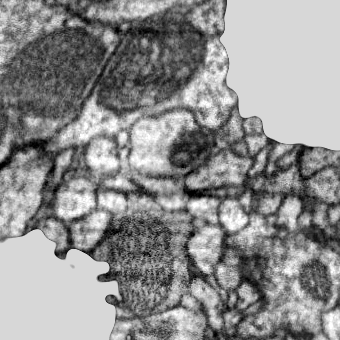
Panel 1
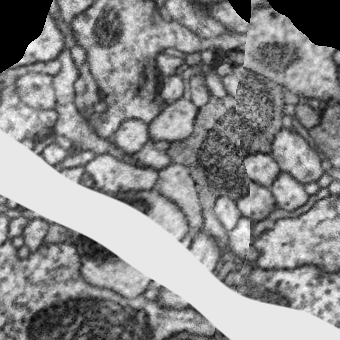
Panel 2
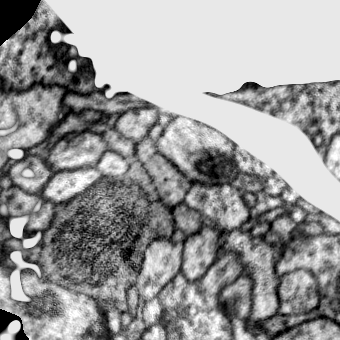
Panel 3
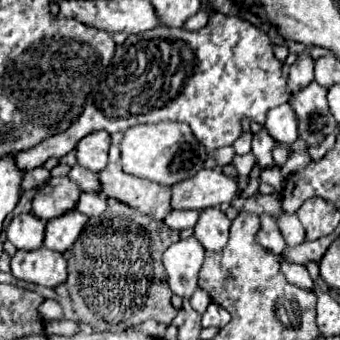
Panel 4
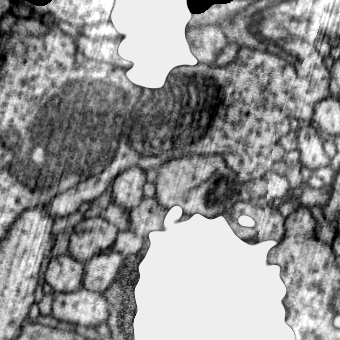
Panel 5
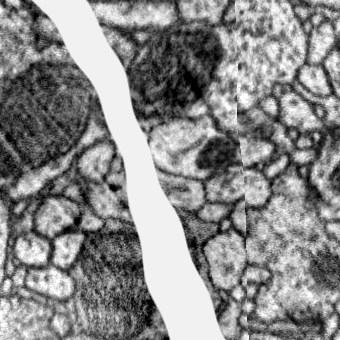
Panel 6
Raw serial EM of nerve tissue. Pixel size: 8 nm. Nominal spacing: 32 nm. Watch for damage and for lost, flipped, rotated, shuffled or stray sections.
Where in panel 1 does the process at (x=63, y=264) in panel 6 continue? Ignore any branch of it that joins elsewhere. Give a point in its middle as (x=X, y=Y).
(x=85, y=234)

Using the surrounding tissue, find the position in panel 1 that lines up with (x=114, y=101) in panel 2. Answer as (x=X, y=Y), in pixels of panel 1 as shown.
(x=267, y=231)

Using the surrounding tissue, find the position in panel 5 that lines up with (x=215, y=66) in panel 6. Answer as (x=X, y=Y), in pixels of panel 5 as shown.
(x=217, y=107)

